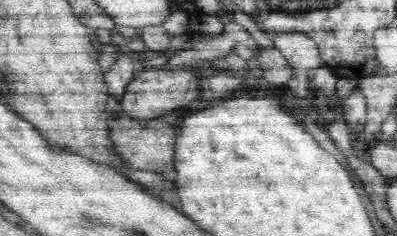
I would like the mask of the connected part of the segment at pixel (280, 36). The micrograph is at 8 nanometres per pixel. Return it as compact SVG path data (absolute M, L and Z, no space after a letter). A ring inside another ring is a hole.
M292 31L273 34L273 47L287 59L294 71L288 87L296 97L307 97L312 86L308 71L325 65L320 57L318 44L307 33Z

